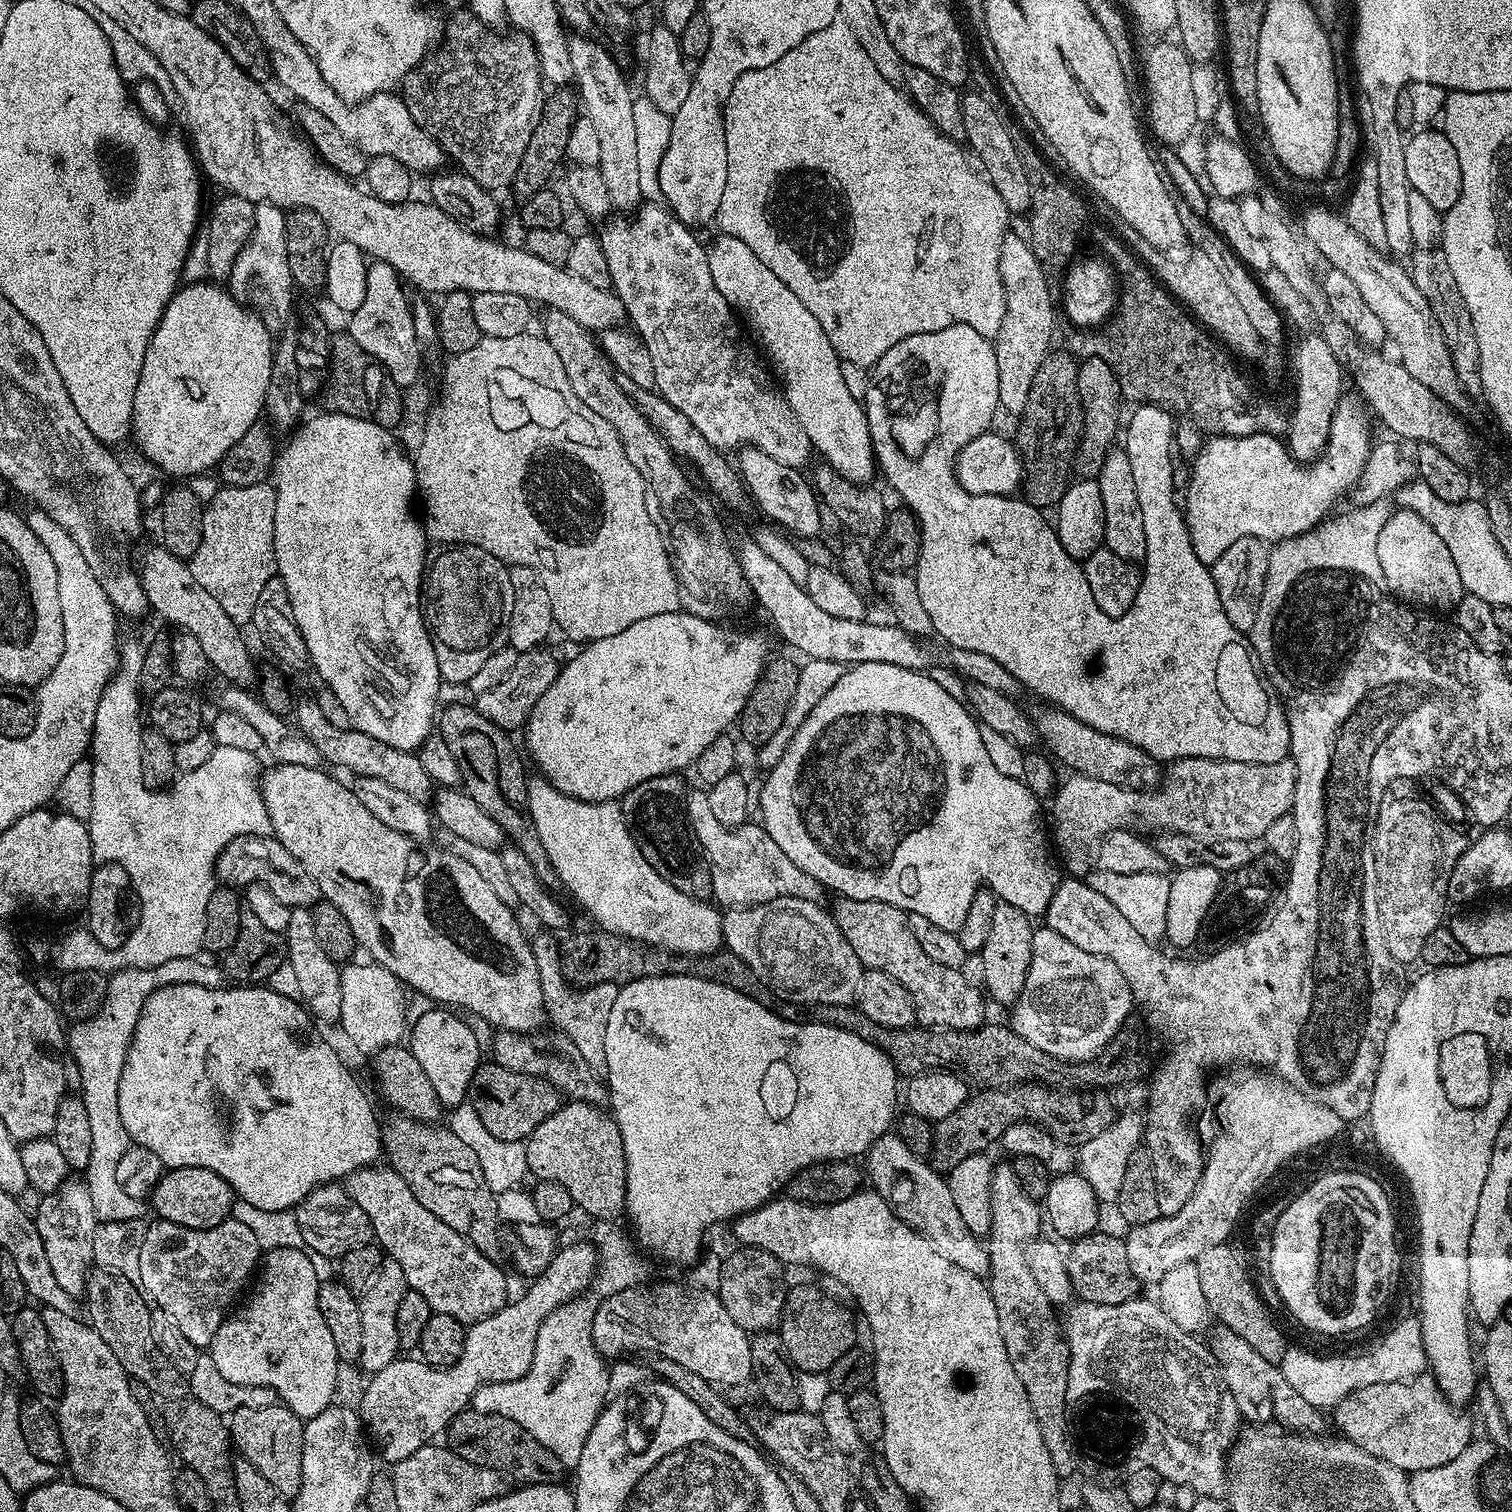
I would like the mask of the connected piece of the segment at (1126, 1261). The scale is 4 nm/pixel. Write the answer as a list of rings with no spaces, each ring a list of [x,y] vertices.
[[[1105,1230],[1091,1232],[1081,1240],[1071,1241],[1066,1261],[1073,1293],[1083,1302],[1094,1302],[1106,1306],[1118,1306],[1127,1300],[1137,1299],[1142,1281],[1130,1270],[1130,1258],[1126,1258],[1126,1246],[1118,1235],[1111,1236]]]

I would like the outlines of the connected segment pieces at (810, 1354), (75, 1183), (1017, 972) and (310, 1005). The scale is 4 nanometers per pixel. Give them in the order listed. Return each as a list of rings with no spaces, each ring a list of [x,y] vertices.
[[[800,1284],[797,1288],[789,1287],[787,1289],[778,1331],[782,1338],[782,1346],[786,1346],[789,1362],[800,1374],[804,1374],[804,1372],[827,1373],[828,1368],[834,1366],[834,1362],[838,1361],[838,1358],[857,1347],[858,1344],[856,1341],[856,1324],[852,1321],[851,1314],[834,1297],[827,1296],[822,1289],[815,1288],[812,1284]]]
[[[69,1178],[58,1190],[41,1195],[39,1199],[34,1219],[38,1238],[42,1238],[42,1246],[46,1246],[46,1262],[50,1262],[50,1270],[54,1270],[54,1278],[58,1278],[58,1286],[62,1286],[66,1294],[83,1297],[88,1273],[94,1267],[94,1230],[98,1223],[90,1190],[83,1179]]]
[[[997,903],[994,918],[990,921],[990,934],[986,934],[986,942],[978,953],[978,960],[981,970],[984,971],[983,991],[989,997],[992,995],[1000,1004],[1011,1006],[1022,994],[1022,986],[1030,970],[1033,931],[1033,917],[1027,916],[1018,906]]]
[[[293,908],[290,922],[286,922],[286,930],[282,935],[286,949],[286,963],[294,966],[294,974],[298,978],[299,999],[321,1025],[335,1025],[342,1014],[340,968],[337,961],[326,958],[322,946],[318,946],[318,937],[314,934],[312,909]]]

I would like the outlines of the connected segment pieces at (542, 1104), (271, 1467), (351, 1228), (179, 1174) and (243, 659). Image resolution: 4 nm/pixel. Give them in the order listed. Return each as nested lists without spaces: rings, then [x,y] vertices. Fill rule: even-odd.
[[[495,1062],[481,1063],[468,1087],[467,1103],[472,1104],[482,1123],[494,1137],[504,1140],[527,1141],[528,1135],[550,1114],[560,1108],[562,1097],[550,1082],[530,1074],[506,1070]]]
[[[283,1403],[261,1408],[243,1408],[230,1416],[230,1435],[239,1455],[254,1462],[259,1470],[282,1495],[295,1497],[302,1482],[302,1438],[305,1421],[295,1416]]]
[[[333,1182],[316,1188],[296,1205],[294,1211],[298,1218],[298,1230],[302,1230],[305,1249],[329,1258],[339,1258],[358,1246],[373,1243],[370,1218],[366,1218],[362,1206],[351,1200],[339,1183]]]
[[[170,1168],[156,1184],[150,1197],[150,1208],[161,1220],[178,1222],[178,1226],[213,1228],[232,1214],[234,1193],[231,1186],[214,1170],[205,1168]]]
[[[162,546],[148,548],[140,556],[138,563],[142,590],[148,598],[151,611],[157,612],[164,620],[169,620],[182,632],[194,634],[198,638],[206,658],[217,673],[225,676],[229,685],[251,689],[258,680],[257,665],[252,665],[252,656],[248,653],[248,644],[244,641],[241,625],[236,624],[218,606],[218,601],[194,578],[185,561],[170,554]]]

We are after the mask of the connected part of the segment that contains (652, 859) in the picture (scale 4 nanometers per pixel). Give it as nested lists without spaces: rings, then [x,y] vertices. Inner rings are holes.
[[[676,774],[650,778],[625,794],[619,806],[638,850],[642,850],[642,858],[646,858],[670,886],[678,886],[682,894],[690,894],[695,900],[708,900],[712,896],[712,872],[688,824],[686,792],[680,789],[680,779]]]

